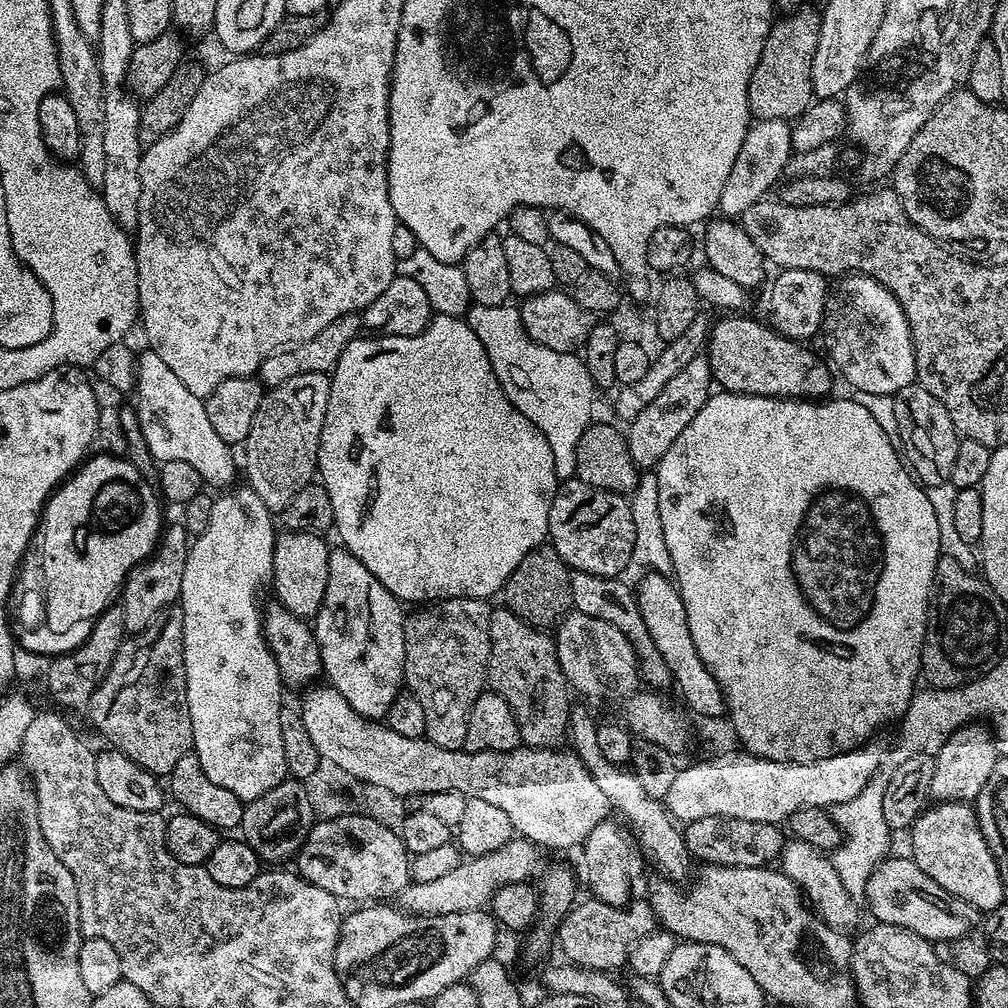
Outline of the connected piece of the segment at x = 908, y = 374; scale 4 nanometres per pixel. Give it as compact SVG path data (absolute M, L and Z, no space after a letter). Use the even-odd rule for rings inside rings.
M848 274L837 284L840 285L831 289L822 325L824 344L828 347L826 356L835 371L844 375L850 387L868 396L892 398L906 386L917 383L914 342L898 298L882 282L869 276Z

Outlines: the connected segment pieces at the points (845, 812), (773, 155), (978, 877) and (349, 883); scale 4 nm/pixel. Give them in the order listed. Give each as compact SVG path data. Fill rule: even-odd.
M885 755L880 771L864 787L862 794L858 794L858 798L835 804L830 810L832 821L840 827L842 837L840 847L831 853L830 859L834 870L838 870L838 878L842 878L842 882L853 889L863 890L880 863L889 859L888 847L892 844L894 833L888 827L886 814L880 812L880 799L886 794L886 786L890 782L892 772L898 766L902 766L902 762L898 762L894 756Z
M756 120L749 127L746 138L742 142L742 150L738 150L738 158L734 158L734 166L730 169L730 175L726 178L726 184L722 186L722 198L719 211L728 218L739 218L754 206L754 202L765 199L772 187L777 187L776 179L785 175L788 161L792 159L792 124L787 120Z
M959 800L933 803L912 823L910 835L912 835L911 859L915 860L922 874L930 874L930 878L934 878L934 882L938 882L942 890L946 890L954 898L962 898L962 902L970 902L970 906L974 906L981 914L1005 903L1006 881L1000 876L998 862L982 834L980 823L976 820L976 809L971 803Z
M349 812L334 818L324 818L313 823L303 846L296 855L297 873L316 885L334 894L337 899L347 902L354 900L356 904L382 902L397 897L401 890L412 882L411 857L401 841L399 833L388 828L380 821L362 814Z

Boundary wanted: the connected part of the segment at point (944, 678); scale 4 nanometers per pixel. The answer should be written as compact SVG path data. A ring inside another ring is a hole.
M942 554L938 558L934 588L934 599L928 614L928 632L920 651L922 676L934 688L961 688L987 672L1005 651L1006 606L994 594L987 580L975 571L964 568L962 562L953 556Z

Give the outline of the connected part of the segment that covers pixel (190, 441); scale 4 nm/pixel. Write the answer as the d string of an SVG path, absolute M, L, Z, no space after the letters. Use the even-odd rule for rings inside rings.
M144 350L136 356L136 387L134 389L134 407L138 414L138 422L142 426L142 438L146 438L146 446L153 460L159 462L186 462L202 474L205 485L224 490L238 476L238 460L232 457L233 449L214 430L210 418L206 414L204 400L190 394L186 385L175 375L162 358L151 350Z

